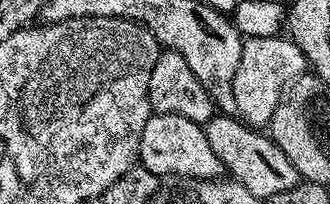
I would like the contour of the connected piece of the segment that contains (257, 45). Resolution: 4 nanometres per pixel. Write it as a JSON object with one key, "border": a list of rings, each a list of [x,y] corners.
{"border":[[[287,35],[247,37],[242,46],[242,58],[238,58],[238,74],[234,74],[235,115],[249,126],[267,126],[272,120],[278,102],[284,97],[285,88],[293,78],[305,75],[305,72],[304,52]]]}

